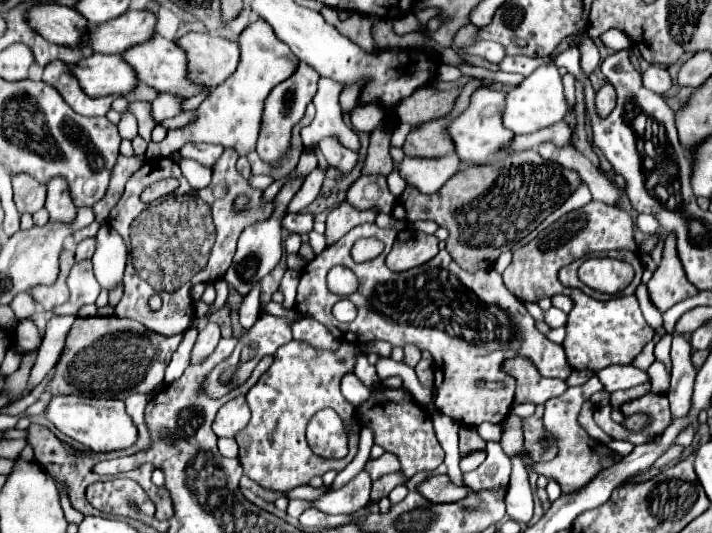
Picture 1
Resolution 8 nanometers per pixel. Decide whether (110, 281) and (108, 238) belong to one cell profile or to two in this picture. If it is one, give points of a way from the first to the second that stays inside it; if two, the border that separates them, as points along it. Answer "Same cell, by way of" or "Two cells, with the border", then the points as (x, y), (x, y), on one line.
Same cell, by way of (112, 260)

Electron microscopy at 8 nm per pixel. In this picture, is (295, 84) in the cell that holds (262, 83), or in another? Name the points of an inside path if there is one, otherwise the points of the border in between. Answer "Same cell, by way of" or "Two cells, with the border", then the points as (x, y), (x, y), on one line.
Two cells, with the border (255, 151), (266, 99), (276, 85), (279, 85), (282, 81), (288, 79), (290, 75), (294, 74), (299, 62)

